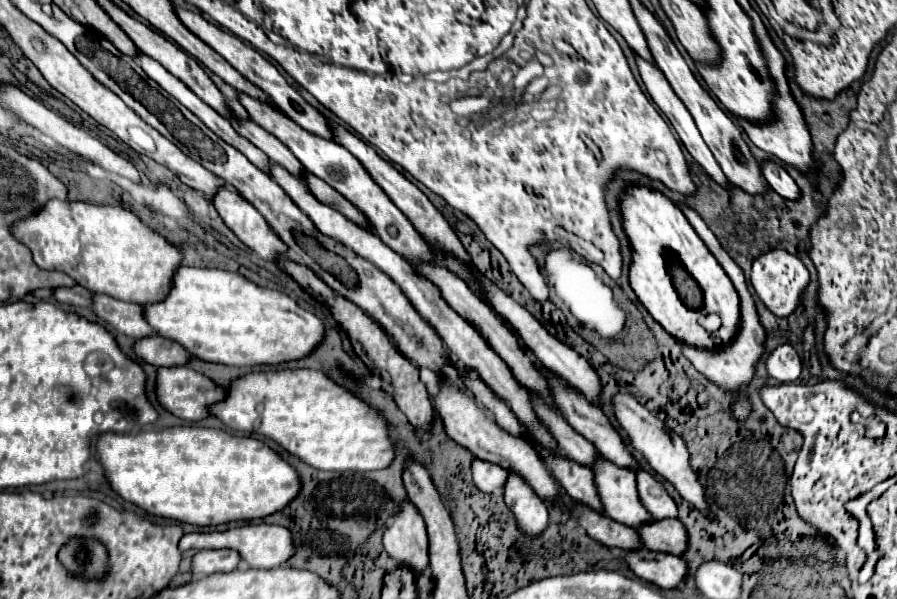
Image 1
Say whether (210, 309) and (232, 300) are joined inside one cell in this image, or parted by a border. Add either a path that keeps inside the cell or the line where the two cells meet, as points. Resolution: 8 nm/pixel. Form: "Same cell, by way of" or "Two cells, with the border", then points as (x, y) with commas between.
Same cell, by way of (218, 298)

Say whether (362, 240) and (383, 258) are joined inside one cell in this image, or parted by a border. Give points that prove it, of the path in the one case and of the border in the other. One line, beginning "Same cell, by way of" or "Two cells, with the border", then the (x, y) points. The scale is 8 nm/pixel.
Same cell, by way of (373, 251)

